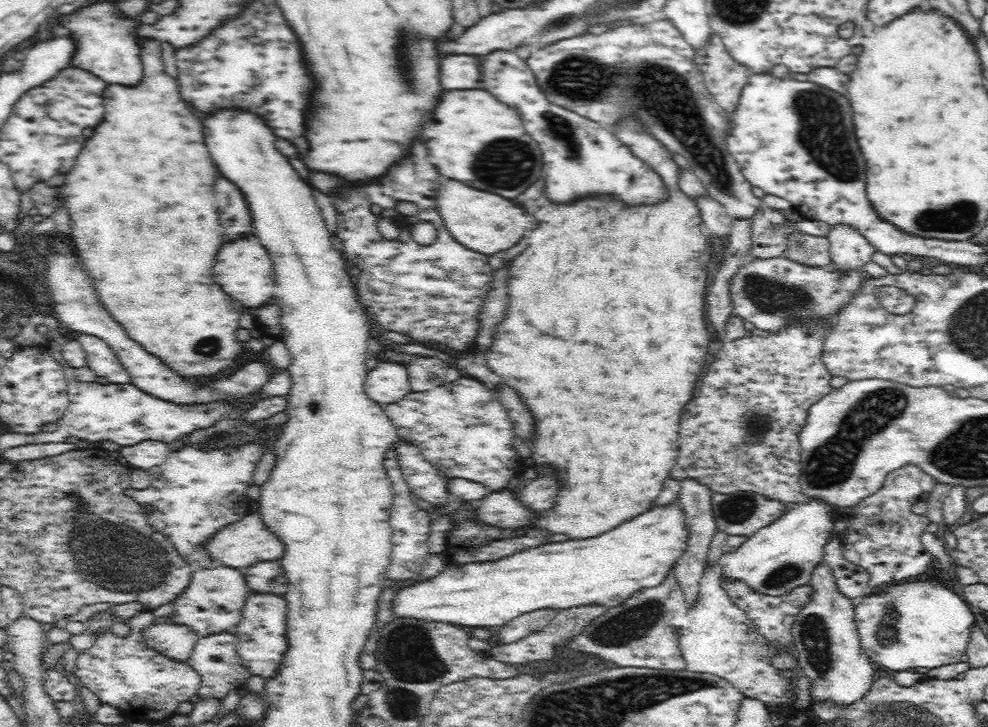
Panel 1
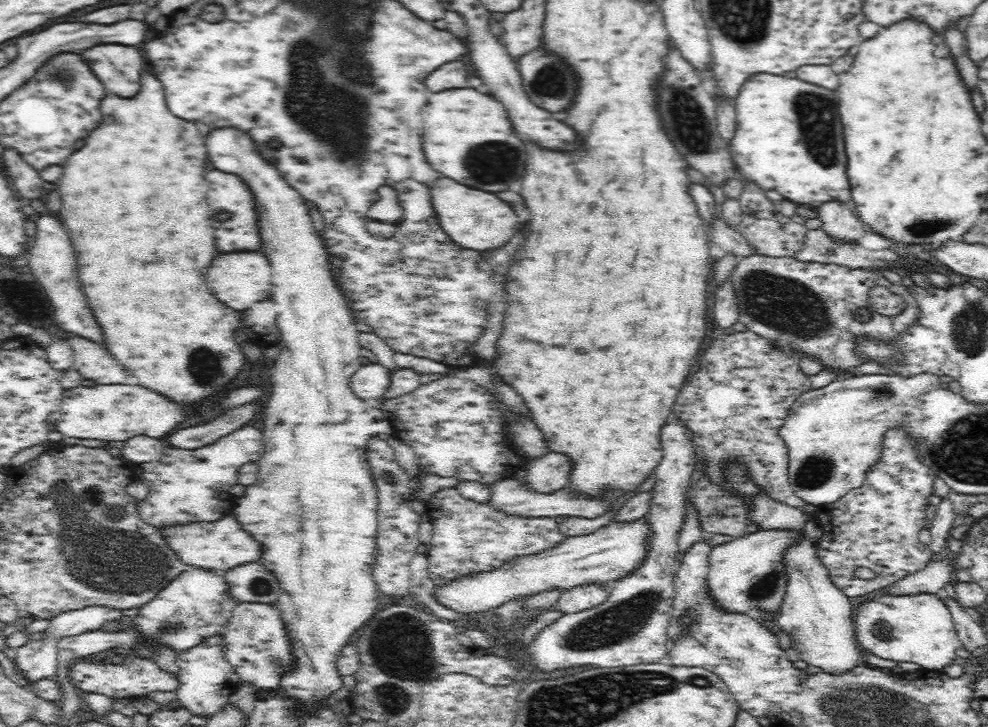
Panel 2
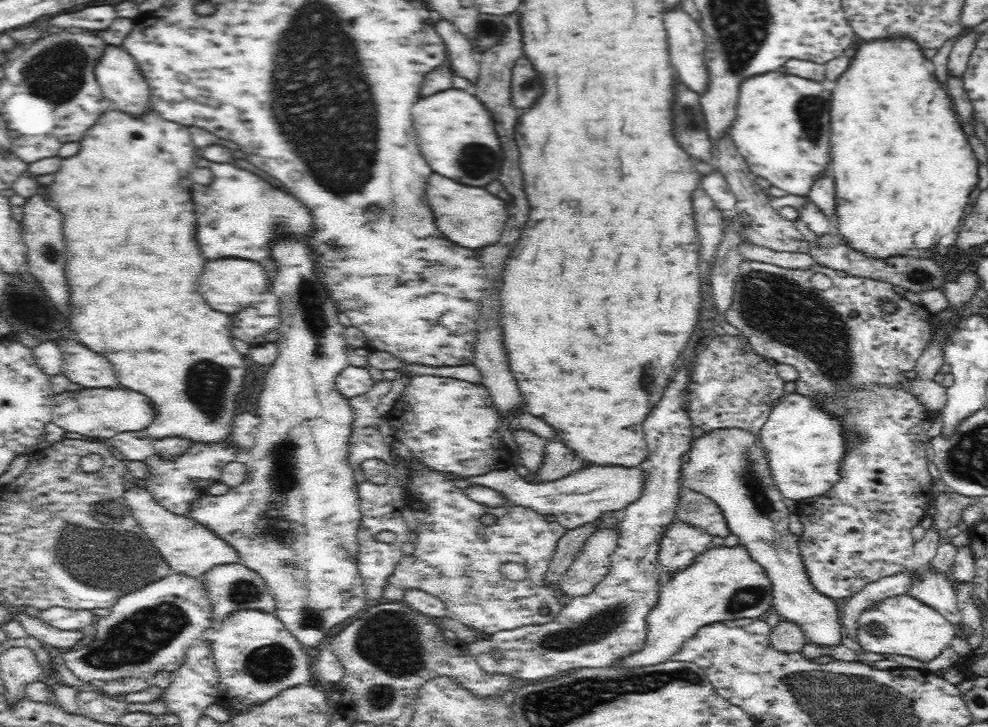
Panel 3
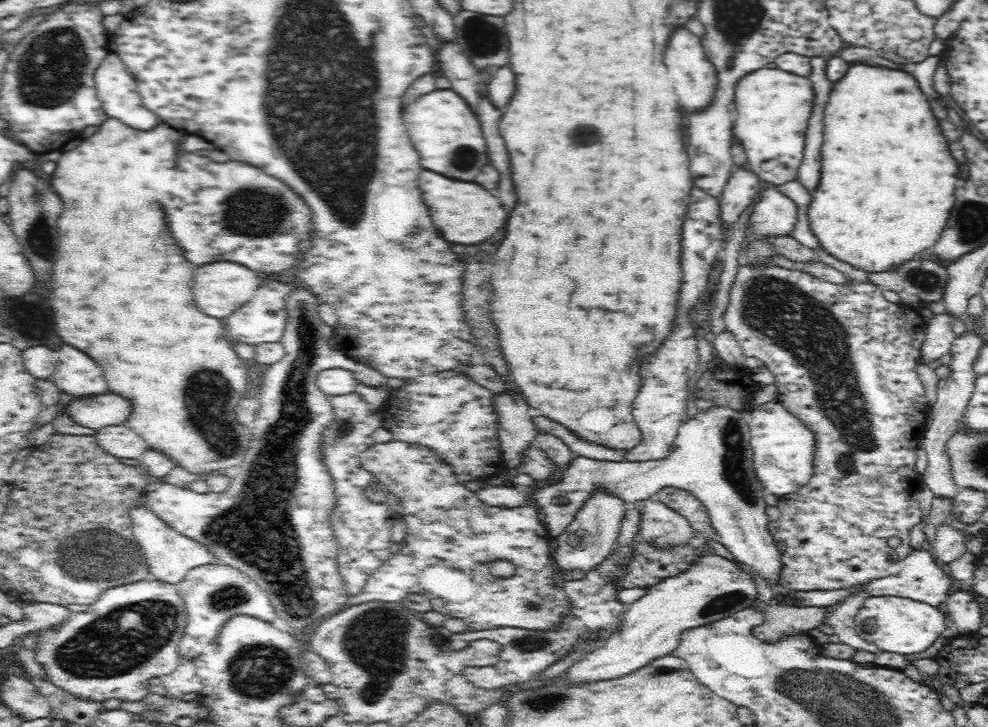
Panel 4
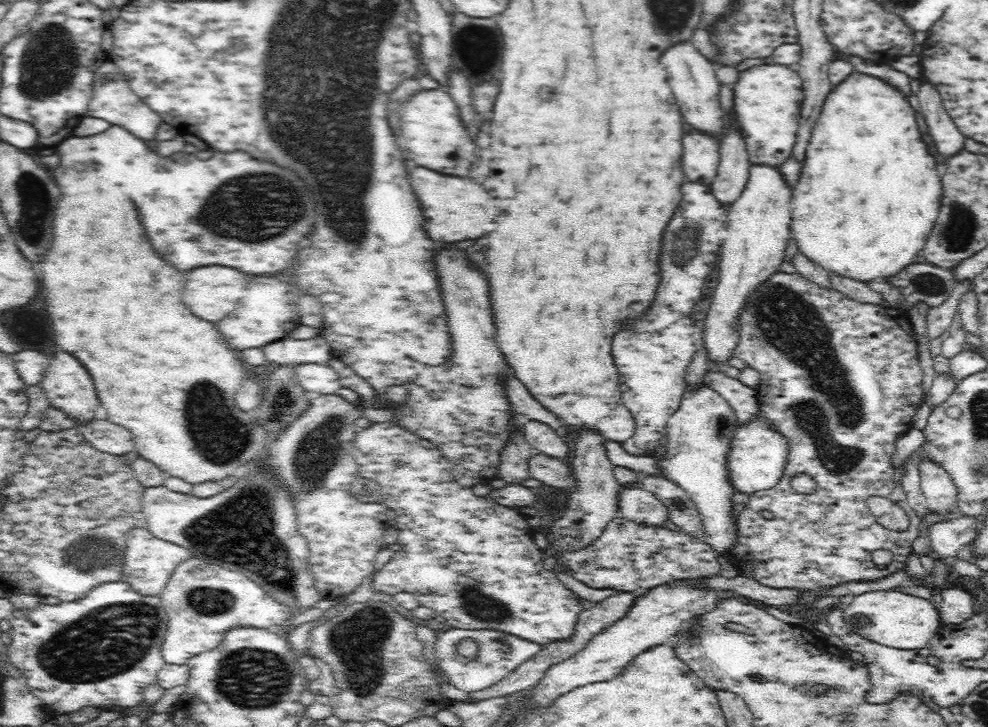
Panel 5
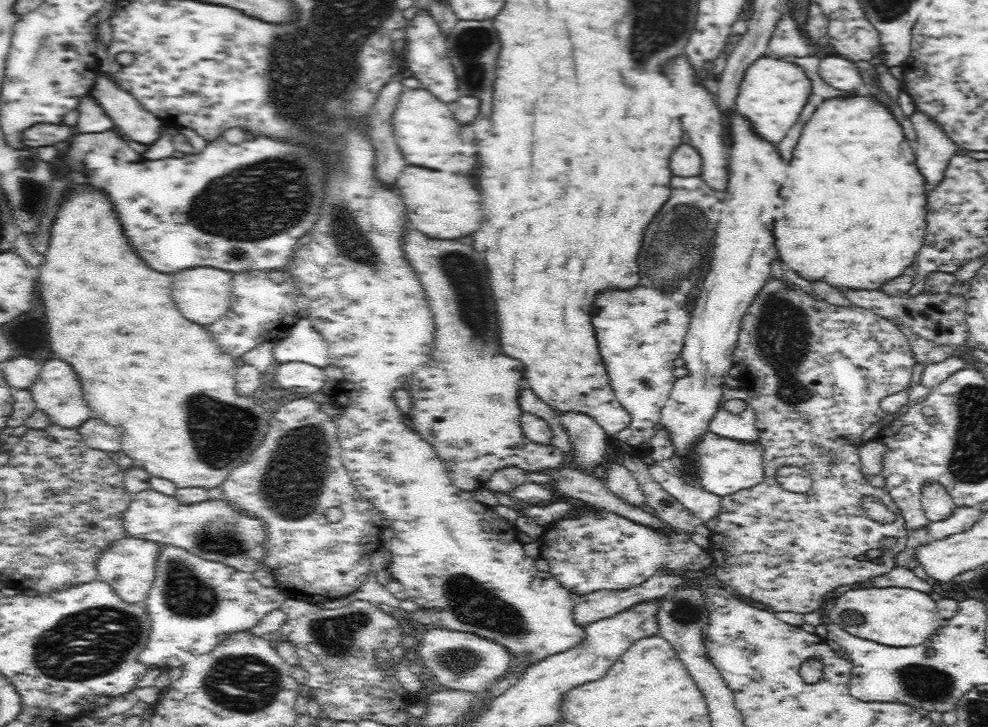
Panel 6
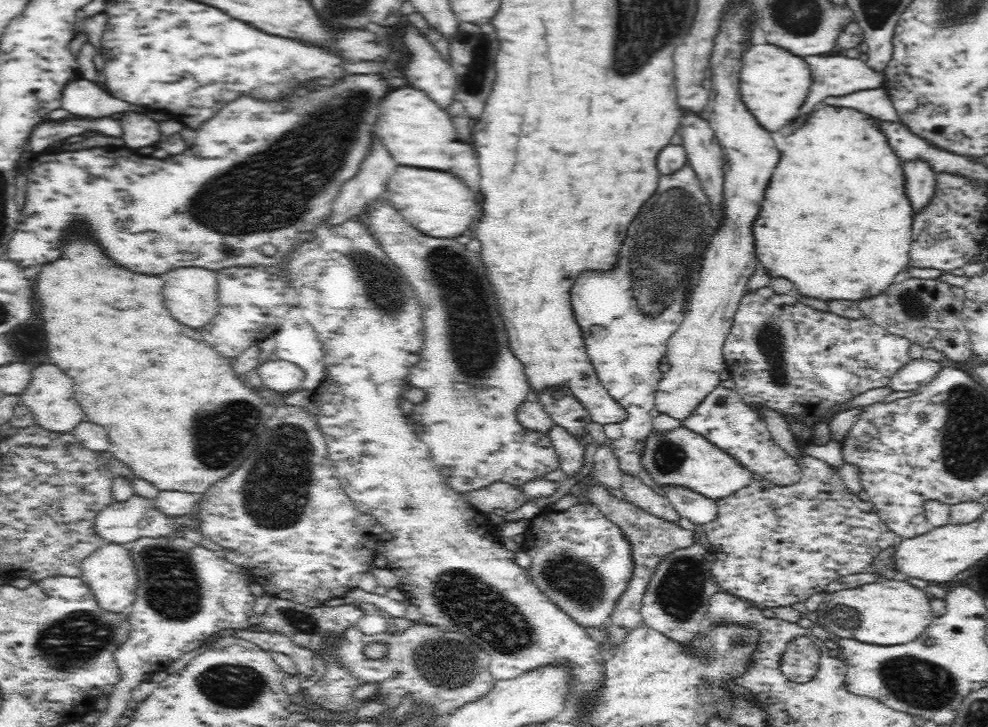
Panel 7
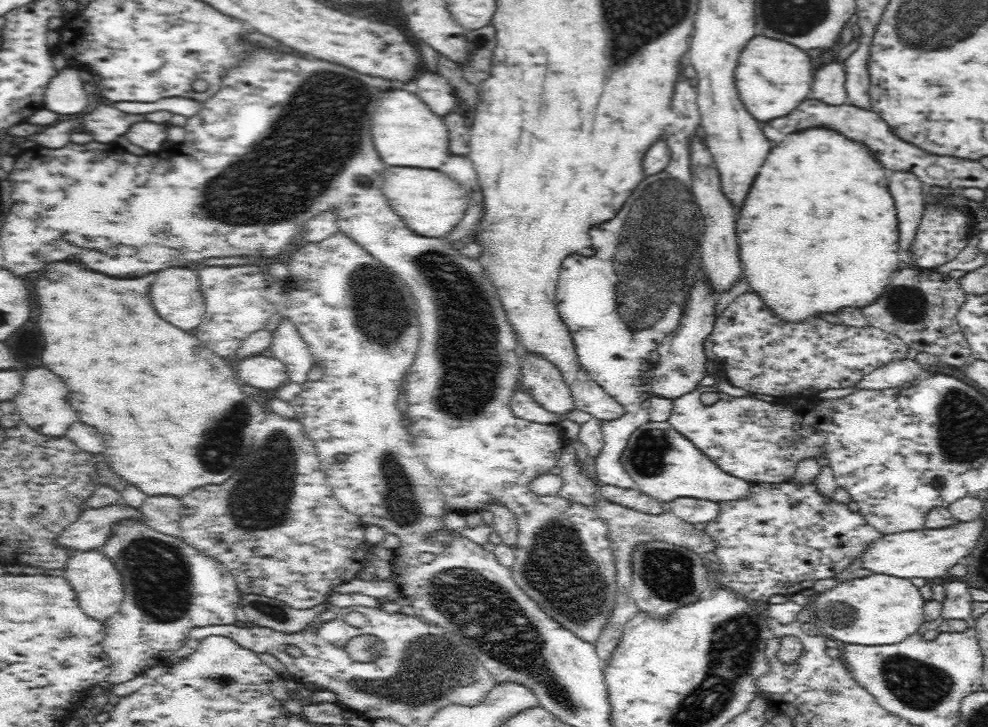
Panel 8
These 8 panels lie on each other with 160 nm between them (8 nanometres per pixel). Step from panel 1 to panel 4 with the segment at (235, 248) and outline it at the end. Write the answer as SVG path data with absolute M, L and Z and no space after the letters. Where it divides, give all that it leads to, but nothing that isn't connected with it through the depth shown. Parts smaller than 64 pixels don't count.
M216 262L208 266L200 266L194 270L194 284L192 284L192 298L200 312L212 318L225 319L234 310L250 299L251 292L260 286L260 274L238 264Z

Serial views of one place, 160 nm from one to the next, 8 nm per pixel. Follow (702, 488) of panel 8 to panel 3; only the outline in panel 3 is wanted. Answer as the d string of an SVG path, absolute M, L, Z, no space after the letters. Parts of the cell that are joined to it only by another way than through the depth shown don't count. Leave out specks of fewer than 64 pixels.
M796 393L784 395L757 430L757 437L766 450L771 479L790 504L804 497L815 497L838 482L837 464L843 455L841 426L821 412L811 398Z

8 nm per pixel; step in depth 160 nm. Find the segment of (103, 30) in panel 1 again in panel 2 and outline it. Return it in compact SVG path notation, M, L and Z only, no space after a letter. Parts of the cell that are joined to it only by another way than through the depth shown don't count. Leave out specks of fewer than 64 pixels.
M104 44L86 50L84 56L88 56L90 68L110 94L128 100L140 92L140 76L144 72L140 50L122 44Z

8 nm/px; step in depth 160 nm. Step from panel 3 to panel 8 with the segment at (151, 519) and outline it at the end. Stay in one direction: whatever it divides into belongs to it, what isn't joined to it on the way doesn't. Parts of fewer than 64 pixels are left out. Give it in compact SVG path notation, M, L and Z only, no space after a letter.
M97 549L72 553L70 558L65 560L61 570L64 572L65 582L72 587L75 593L77 606L88 618L104 622L118 612L123 599L121 576L113 564L101 552L97 552Z

